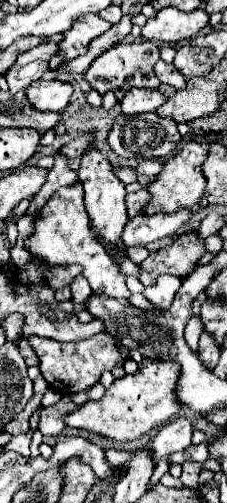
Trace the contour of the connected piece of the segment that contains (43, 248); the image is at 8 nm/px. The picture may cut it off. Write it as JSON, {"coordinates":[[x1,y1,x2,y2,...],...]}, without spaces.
{"coordinates":[[76,183,72,187,60,187,48,199,48,203,40,209,36,217,34,233,26,239,26,249,30,253,38,253,40,257,44,257,48,265,78,263,84,267,84,277,88,279,94,293,106,295,106,297,129,299,125,277,118,271,118,266,112,257,104,253,104,247,96,241,94,233,90,231,90,221,82,201,82,183]]}

